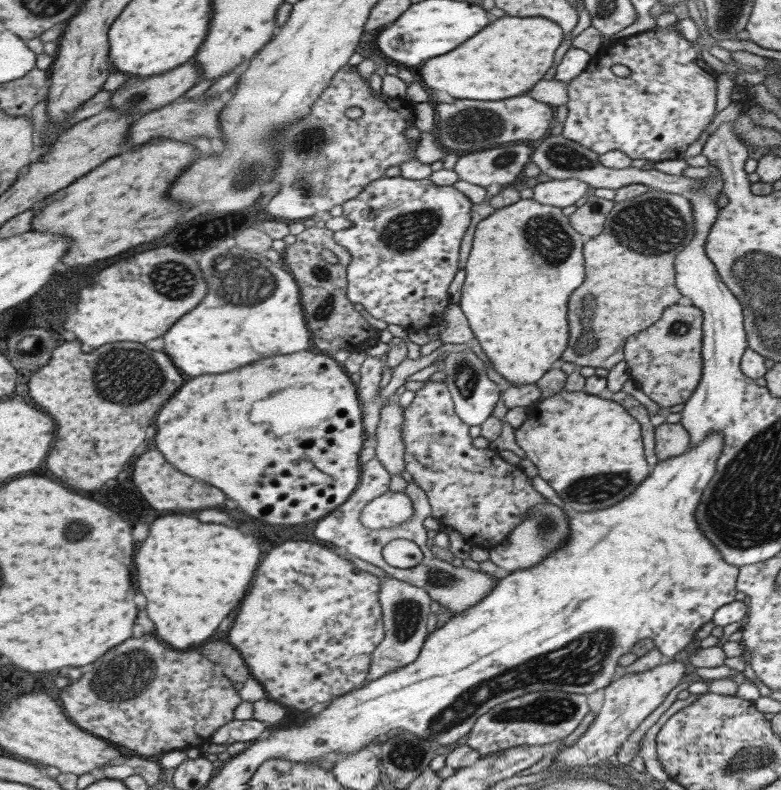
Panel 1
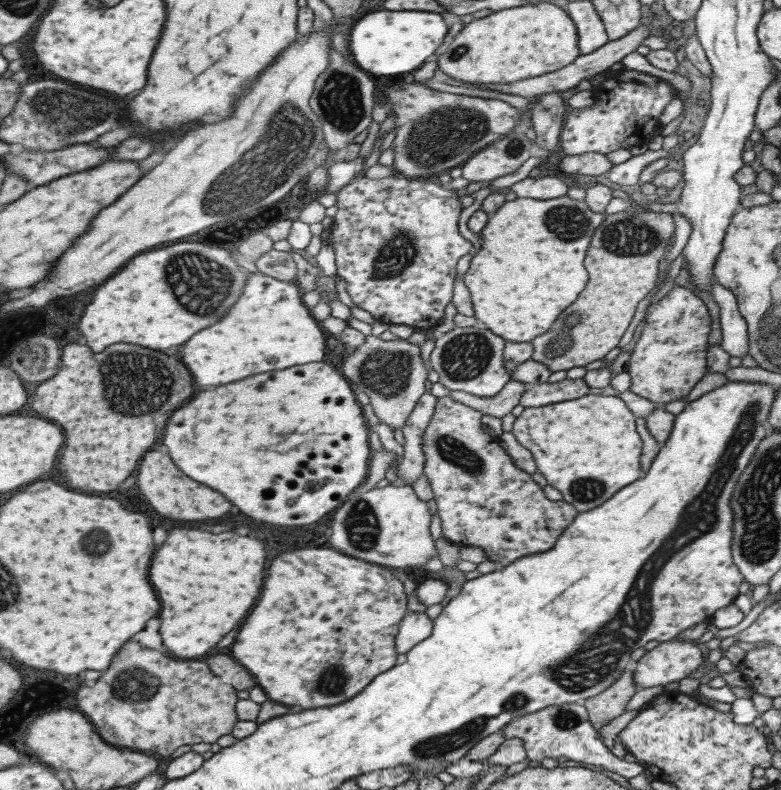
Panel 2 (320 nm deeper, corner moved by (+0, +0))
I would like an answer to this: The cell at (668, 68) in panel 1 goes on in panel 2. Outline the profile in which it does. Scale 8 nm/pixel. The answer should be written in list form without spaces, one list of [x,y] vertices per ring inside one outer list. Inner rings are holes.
[[[626,69],[610,74],[597,88],[593,88],[593,105],[583,109],[569,109],[559,135],[559,148],[565,156],[598,152],[607,156],[619,149],[647,144],[656,136],[659,116],[663,108],[675,98],[673,87],[648,73]]]

